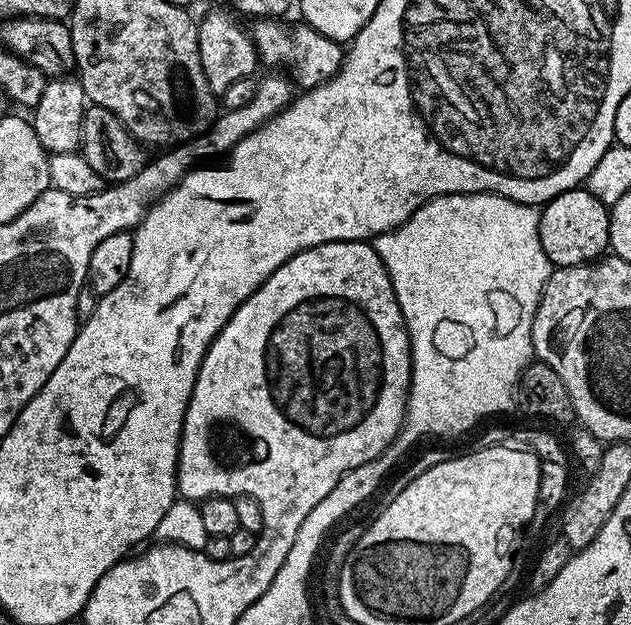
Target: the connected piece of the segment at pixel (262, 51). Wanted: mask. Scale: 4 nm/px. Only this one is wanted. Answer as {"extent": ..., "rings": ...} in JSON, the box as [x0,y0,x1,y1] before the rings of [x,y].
{"extent":[249,17,343,89],"rings":[[[262,17],[255,22],[258,23],[255,27],[249,28],[250,35],[254,38],[254,47],[258,50],[259,60],[265,66],[267,63],[270,69],[281,69],[297,86],[299,83],[299,88],[302,89],[326,83],[342,68],[343,44],[324,37],[320,32],[305,25],[289,27],[282,22],[286,21],[279,21],[274,17]]]}

